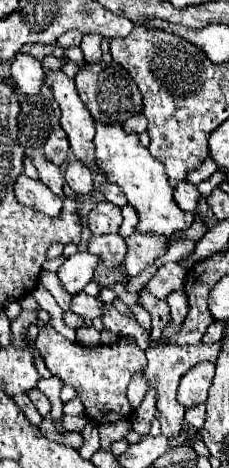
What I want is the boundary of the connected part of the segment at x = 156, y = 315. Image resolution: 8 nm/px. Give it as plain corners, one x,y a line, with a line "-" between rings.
141,290
139,292
139,298
141,298
141,304
149,310
151,318
153,318
153,332
151,332
151,340
153,342
159,342
161,336
163,336
163,330
167,328
167,324
171,322
171,316
169,316
169,306
165,300
159,300
155,296
151,296
147,290

